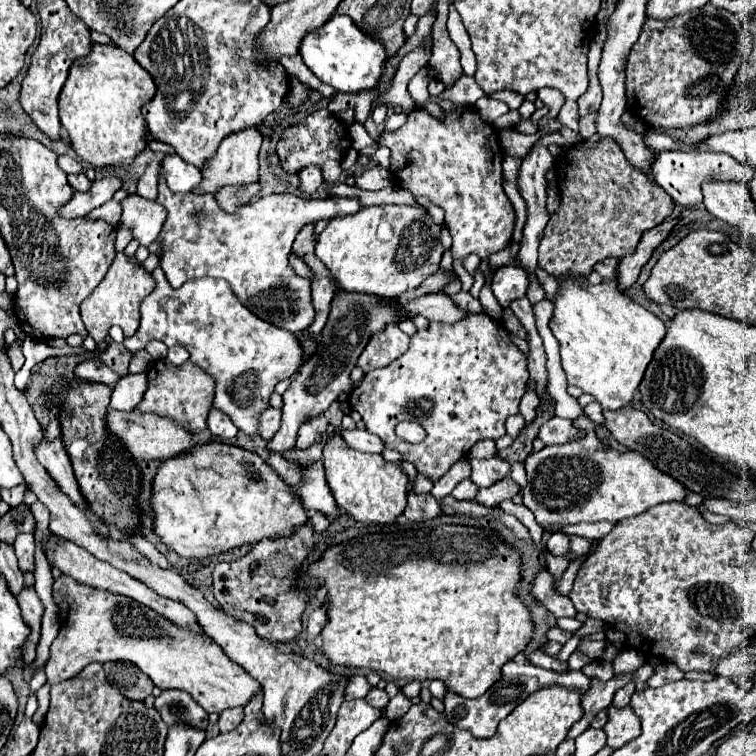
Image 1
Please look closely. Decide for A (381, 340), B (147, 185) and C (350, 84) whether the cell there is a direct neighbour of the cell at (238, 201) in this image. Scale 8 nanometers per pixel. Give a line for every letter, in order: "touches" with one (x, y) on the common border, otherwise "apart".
A: apart
B: apart
C: apart

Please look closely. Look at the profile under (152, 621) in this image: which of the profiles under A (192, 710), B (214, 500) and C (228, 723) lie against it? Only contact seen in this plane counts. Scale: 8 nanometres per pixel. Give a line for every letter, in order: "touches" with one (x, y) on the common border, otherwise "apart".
A: touches (190, 696)
B: apart
C: touches (231, 707)

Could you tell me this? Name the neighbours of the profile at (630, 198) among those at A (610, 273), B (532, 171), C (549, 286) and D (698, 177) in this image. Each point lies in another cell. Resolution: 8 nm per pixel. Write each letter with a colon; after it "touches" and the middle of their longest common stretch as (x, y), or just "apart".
A: touches (605, 260)
B: touches (540, 239)
C: touches (548, 273)
D: touches (664, 190)

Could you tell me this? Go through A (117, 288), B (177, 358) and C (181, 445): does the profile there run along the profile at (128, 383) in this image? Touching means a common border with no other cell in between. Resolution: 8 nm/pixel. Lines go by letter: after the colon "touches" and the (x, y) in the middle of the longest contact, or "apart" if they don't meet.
A: apart
B: apart
C: touches (122, 410)

